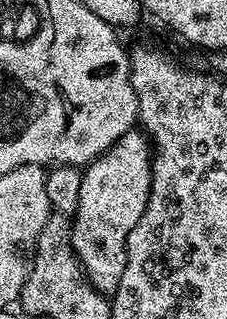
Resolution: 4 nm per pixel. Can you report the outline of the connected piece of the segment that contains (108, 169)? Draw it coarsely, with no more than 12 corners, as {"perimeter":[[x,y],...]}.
{"perimeter":[[130,131],[84,166],[71,243],[112,295],[149,198],[151,147]]}

